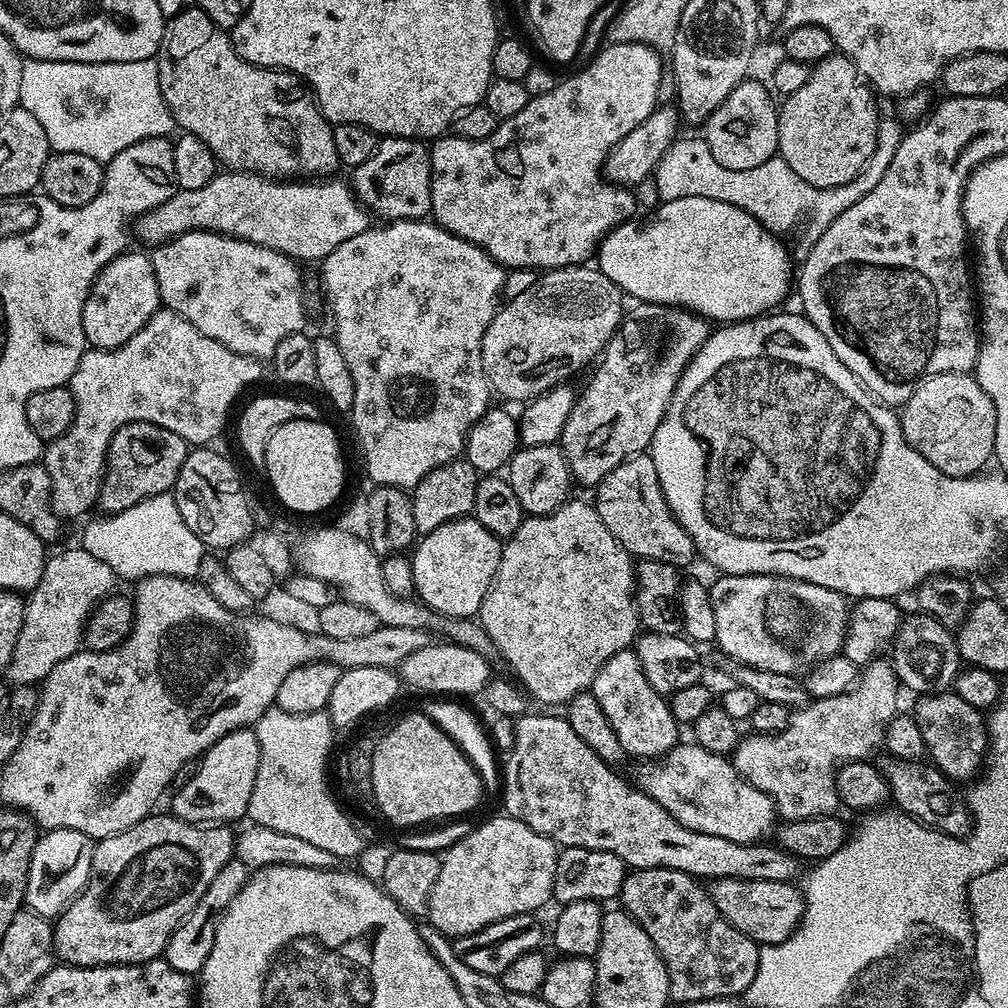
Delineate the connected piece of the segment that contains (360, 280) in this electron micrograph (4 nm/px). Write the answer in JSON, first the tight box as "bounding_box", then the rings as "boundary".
{"bounding_box":[319,219,506,490],"boundary":[[[431,219],[394,220],[379,226],[381,228],[369,226],[362,234],[354,234],[354,238],[346,238],[342,246],[330,250],[328,257],[319,265],[320,284],[324,287],[324,296],[332,311],[332,324],[336,327],[335,342],[342,350],[342,358],[346,358],[346,366],[350,366],[350,374],[354,378],[354,406],[350,419],[360,439],[360,448],[364,451],[364,468],[373,480],[373,485],[411,490],[418,482],[422,482],[422,478],[426,478],[426,474],[430,474],[430,470],[451,460],[461,459],[468,432],[490,408],[490,385],[482,366],[482,338],[501,303],[500,291],[504,288],[506,269],[474,242],[447,232]]]}

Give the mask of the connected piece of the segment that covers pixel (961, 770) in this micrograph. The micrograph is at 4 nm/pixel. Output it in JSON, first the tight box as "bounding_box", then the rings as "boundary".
{"bounding_box":[914,690,990,781],"boundary":[[[955,690],[924,694],[917,700],[920,701],[916,704],[914,715],[918,722],[918,730],[922,730],[927,759],[949,780],[971,781],[981,771],[990,743],[981,709],[970,706],[970,702],[962,702]]]}

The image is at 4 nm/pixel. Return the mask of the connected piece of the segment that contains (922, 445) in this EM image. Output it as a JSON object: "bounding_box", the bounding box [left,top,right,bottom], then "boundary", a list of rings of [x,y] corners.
{"bounding_box":[900,372,997,477],"boundary":[[[939,372],[926,376],[915,384],[915,390],[901,407],[900,429],[912,448],[918,450],[936,469],[948,477],[968,477],[981,473],[984,464],[993,457],[996,446],[997,411],[993,400],[981,388],[971,373]]]}

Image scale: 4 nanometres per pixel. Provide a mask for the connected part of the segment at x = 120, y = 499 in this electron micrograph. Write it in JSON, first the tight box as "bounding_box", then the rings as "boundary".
{"bounding_box":[98,422,190,514],"boundary":[[[130,422],[116,431],[114,438],[110,438],[108,463],[104,469],[104,480],[100,484],[98,508],[101,513],[113,514],[129,510],[129,508],[144,499],[150,499],[154,495],[171,493],[172,489],[176,487],[176,479],[182,470],[182,462],[186,462],[190,445],[187,440],[173,432],[163,431],[160,435],[162,439],[158,435],[160,434],[155,424],[150,422]]]}

